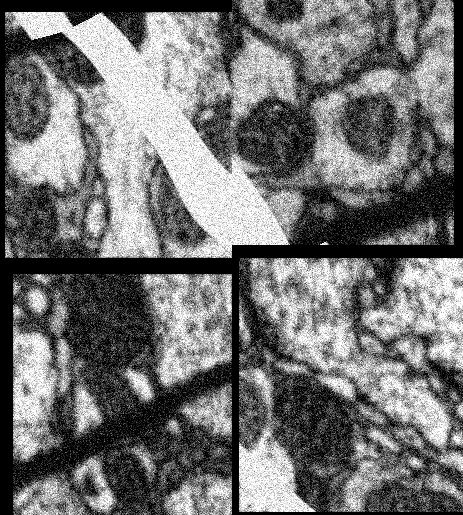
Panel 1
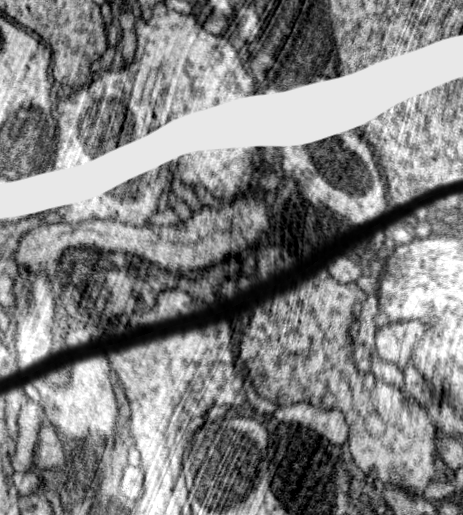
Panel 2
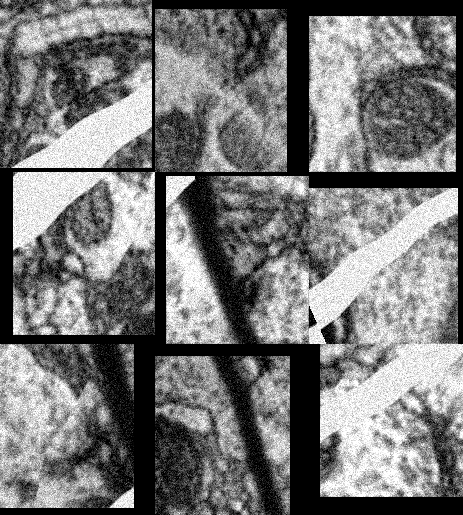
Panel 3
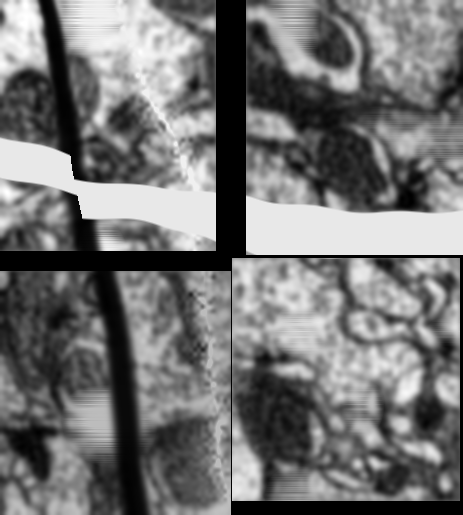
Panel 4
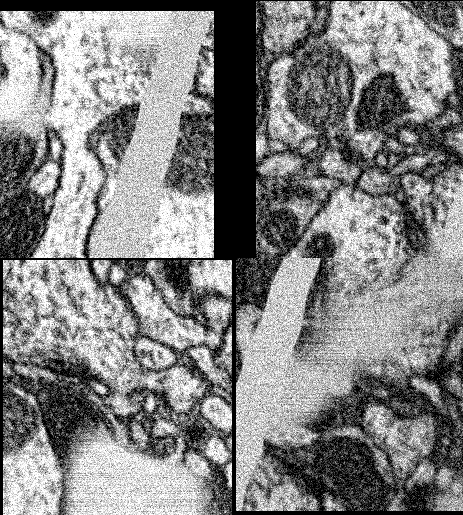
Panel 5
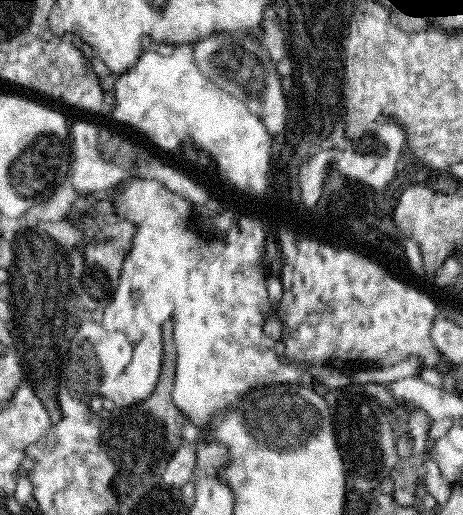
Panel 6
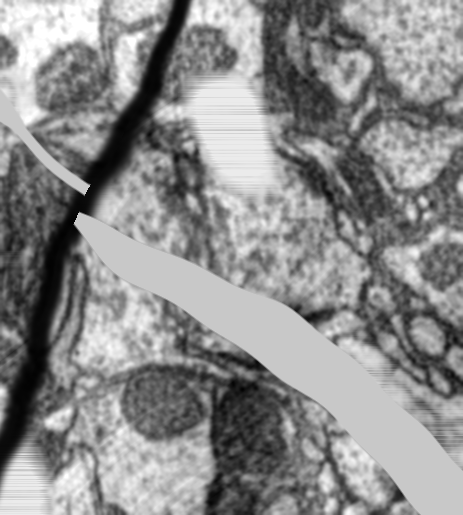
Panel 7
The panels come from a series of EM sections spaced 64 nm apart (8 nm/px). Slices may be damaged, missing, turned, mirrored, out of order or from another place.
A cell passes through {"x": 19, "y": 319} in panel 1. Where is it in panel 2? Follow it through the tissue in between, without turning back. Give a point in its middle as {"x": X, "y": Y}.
{"x": 178, "y": 4}

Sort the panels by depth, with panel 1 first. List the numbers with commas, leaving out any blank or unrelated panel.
1, 2, 3, 4, 5, 6, 7

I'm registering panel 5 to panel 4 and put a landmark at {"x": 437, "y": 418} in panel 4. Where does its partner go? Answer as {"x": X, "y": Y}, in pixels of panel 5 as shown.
{"x": 202, "y": 434}

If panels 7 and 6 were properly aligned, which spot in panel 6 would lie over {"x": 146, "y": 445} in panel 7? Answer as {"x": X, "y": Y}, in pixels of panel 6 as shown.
{"x": 283, "y": 459}

